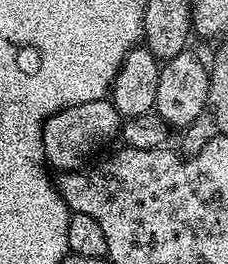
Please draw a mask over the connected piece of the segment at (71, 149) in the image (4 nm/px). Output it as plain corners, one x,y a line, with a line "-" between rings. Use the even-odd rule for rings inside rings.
109,99
84,102
80,106
68,106
46,119
42,128
42,145
46,151
46,164
59,173
75,171
97,157
110,139
119,135
124,117
-
89,156
94,156
90,157
-
54,167
54,168
53,168

